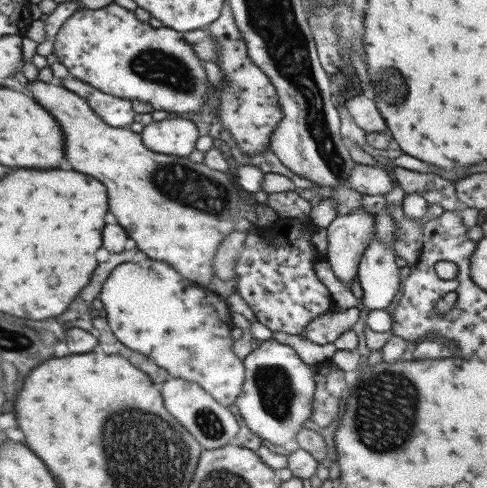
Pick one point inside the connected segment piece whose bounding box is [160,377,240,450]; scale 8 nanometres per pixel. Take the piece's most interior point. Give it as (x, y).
(213, 425)

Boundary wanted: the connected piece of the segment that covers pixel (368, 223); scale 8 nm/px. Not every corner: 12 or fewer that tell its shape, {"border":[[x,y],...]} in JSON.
{"border":[[359,207],[325,229],[328,264],[350,287],[376,218]]}

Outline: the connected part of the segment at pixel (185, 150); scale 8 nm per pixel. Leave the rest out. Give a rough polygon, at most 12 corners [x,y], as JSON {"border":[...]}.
{"border":[[153,121],[140,136],[148,149],[177,158],[200,138],[192,121]]}

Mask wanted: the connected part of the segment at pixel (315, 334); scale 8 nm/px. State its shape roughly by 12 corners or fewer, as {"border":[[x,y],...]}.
{"border":[[333,306],[300,336],[333,343],[358,322],[359,310]]}

